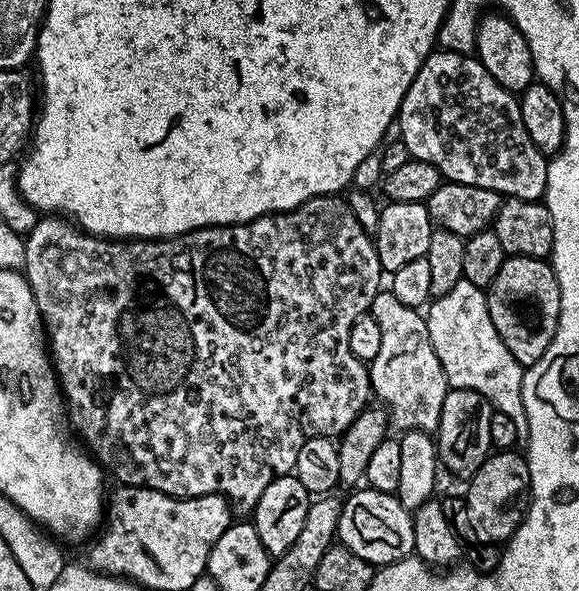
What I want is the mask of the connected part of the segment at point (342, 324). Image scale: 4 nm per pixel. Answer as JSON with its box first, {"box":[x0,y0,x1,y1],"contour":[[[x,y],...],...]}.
{"box":[22,196,382,511],"contour":[[[343,196],[312,197],[310,200],[302,202],[298,207],[286,210],[285,213],[268,213],[265,217],[259,217],[253,221],[244,221],[241,225],[208,225],[204,229],[195,229],[177,237],[165,237],[163,239],[96,237],[92,233],[86,232],[85,229],[81,229],[79,225],[63,215],[44,215],[37,220],[35,227],[28,232],[23,240],[25,265],[22,272],[24,278],[28,281],[34,299],[38,303],[40,317],[44,321],[52,364],[56,370],[60,382],[60,391],[66,406],[67,420],[70,422],[71,428],[78,434],[79,440],[86,446],[88,452],[100,462],[101,466],[111,476],[113,473],[117,477],[117,482],[120,485],[139,485],[142,489],[153,489],[171,497],[201,497],[202,495],[218,493],[220,496],[228,498],[237,510],[240,508],[252,511],[255,510],[262,491],[266,491],[266,487],[270,487],[272,480],[276,477],[287,477],[295,470],[298,451],[302,451],[302,443],[306,443],[306,439],[311,437],[335,438],[337,435],[342,435],[352,425],[357,415],[364,412],[369,404],[369,366],[365,362],[359,361],[350,351],[350,327],[354,327],[354,319],[358,319],[363,313],[371,310],[372,300],[382,289],[382,285],[380,285],[382,270],[380,260],[376,254],[375,240],[363,229],[362,224],[358,223],[358,219],[354,217],[354,212],[351,211]]]}

